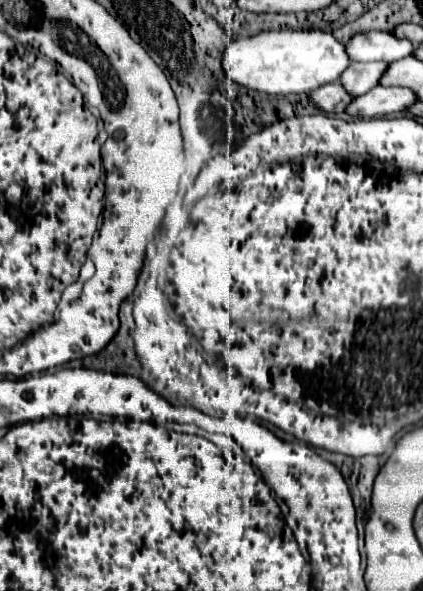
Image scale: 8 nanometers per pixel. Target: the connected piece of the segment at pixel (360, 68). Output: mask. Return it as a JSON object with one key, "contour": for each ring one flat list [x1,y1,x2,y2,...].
{"contour":[[353,62,343,72,339,82,351,96,361,96,379,84,379,78,383,76,385,68,385,62]]}

